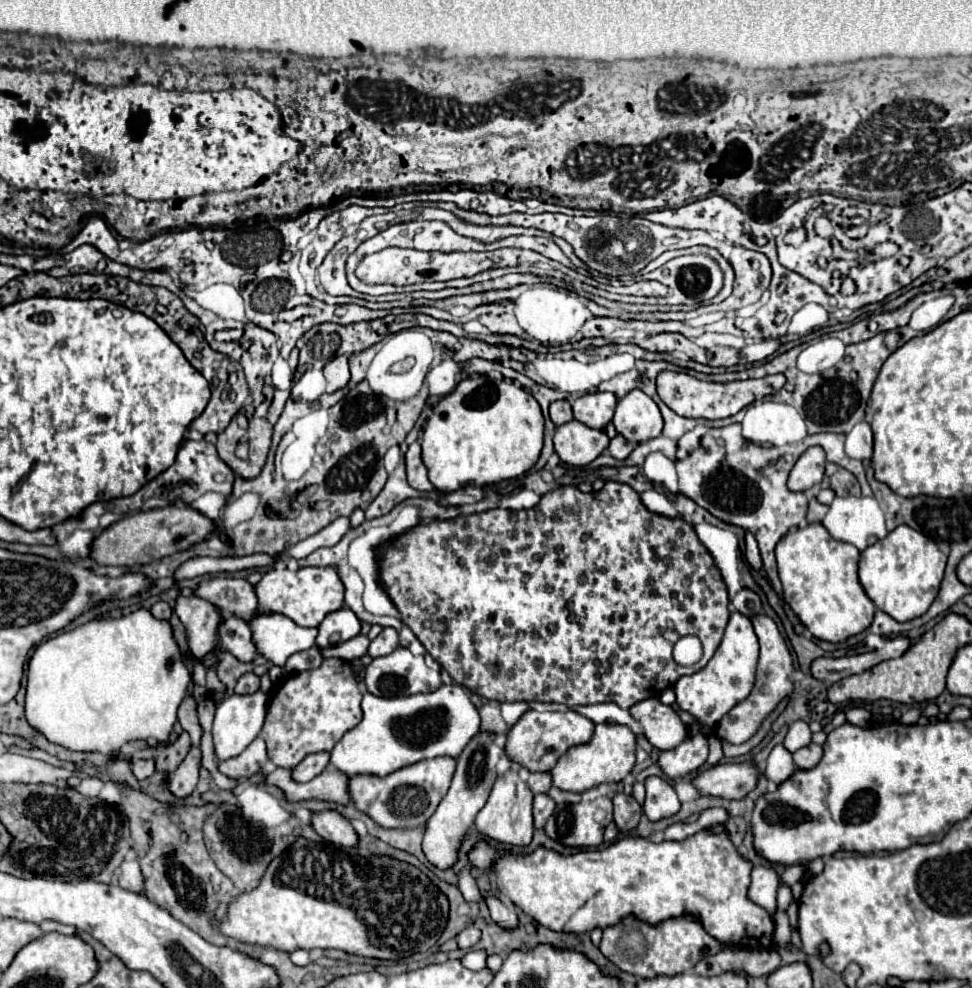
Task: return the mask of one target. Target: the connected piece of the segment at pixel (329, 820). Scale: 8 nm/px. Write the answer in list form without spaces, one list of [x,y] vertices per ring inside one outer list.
[[[322,810],[312,814],[312,828],[328,842],[352,848],[358,844],[358,834],[350,822],[334,810]]]

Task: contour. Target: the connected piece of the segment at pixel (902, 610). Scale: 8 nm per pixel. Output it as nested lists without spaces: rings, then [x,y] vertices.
[[[902,524],[888,532],[886,538],[860,552],[860,584],[878,610],[890,614],[898,622],[906,622],[922,616],[930,608],[938,594],[944,566],[946,556],[940,552],[938,544]]]

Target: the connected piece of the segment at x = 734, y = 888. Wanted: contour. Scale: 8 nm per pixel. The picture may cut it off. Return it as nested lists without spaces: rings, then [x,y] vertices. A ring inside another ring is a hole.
[[[698,832],[682,842],[650,842],[644,838],[622,836],[602,850],[584,850],[570,856],[562,856],[554,850],[538,846],[530,854],[508,854],[492,848],[486,840],[478,840],[468,852],[468,860],[474,868],[486,872],[494,870],[498,890],[510,898],[520,910],[530,914],[538,924],[558,932],[590,932],[596,926],[606,928],[626,914],[636,914],[644,922],[658,924],[666,918],[682,914],[698,914],[704,930],[722,944],[744,944],[750,948],[774,946],[774,922],[758,904],[746,898],[750,886],[752,864],[744,860],[726,834]]]

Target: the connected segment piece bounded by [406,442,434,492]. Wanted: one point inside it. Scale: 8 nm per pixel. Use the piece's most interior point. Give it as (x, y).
(417, 478)

